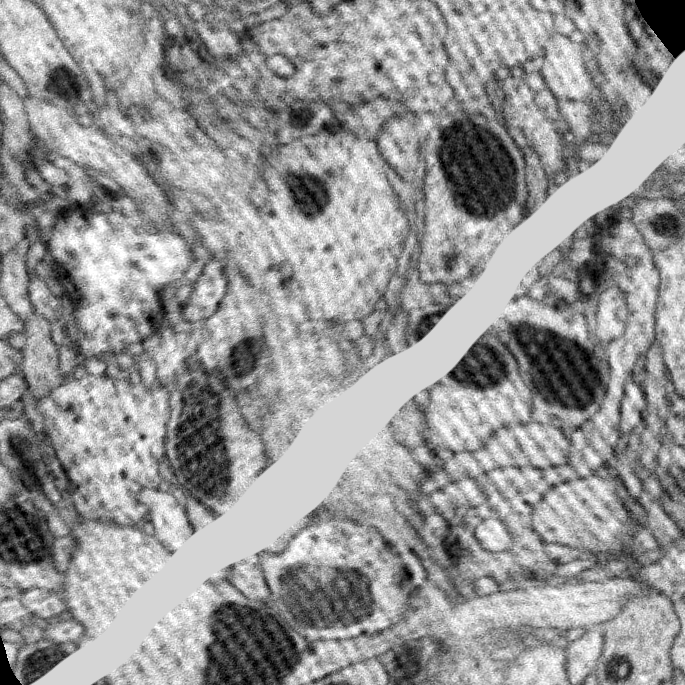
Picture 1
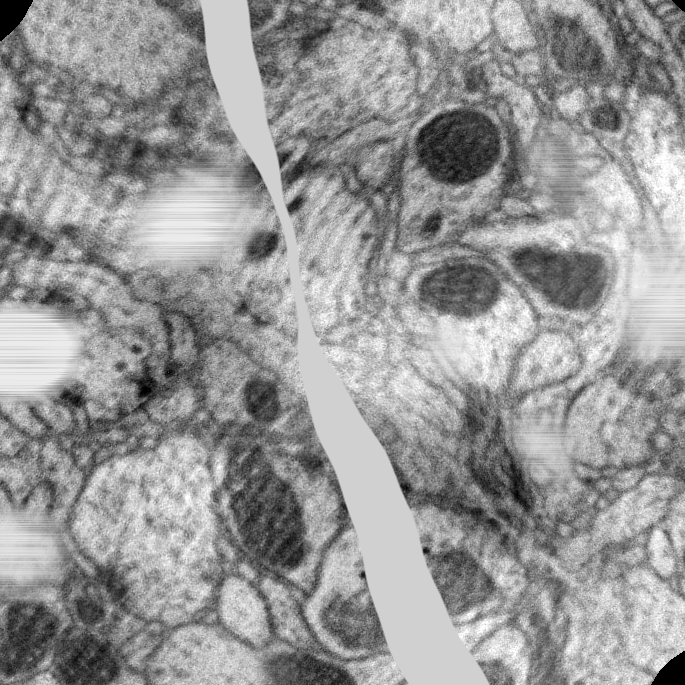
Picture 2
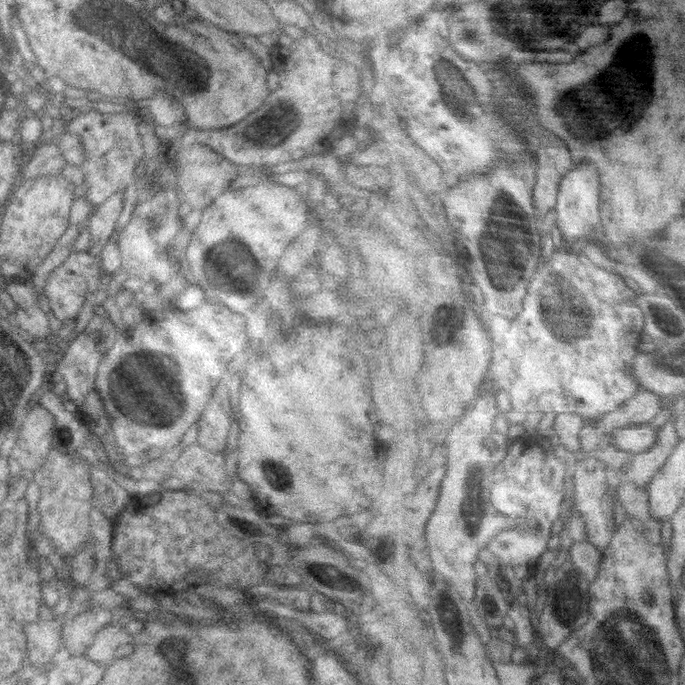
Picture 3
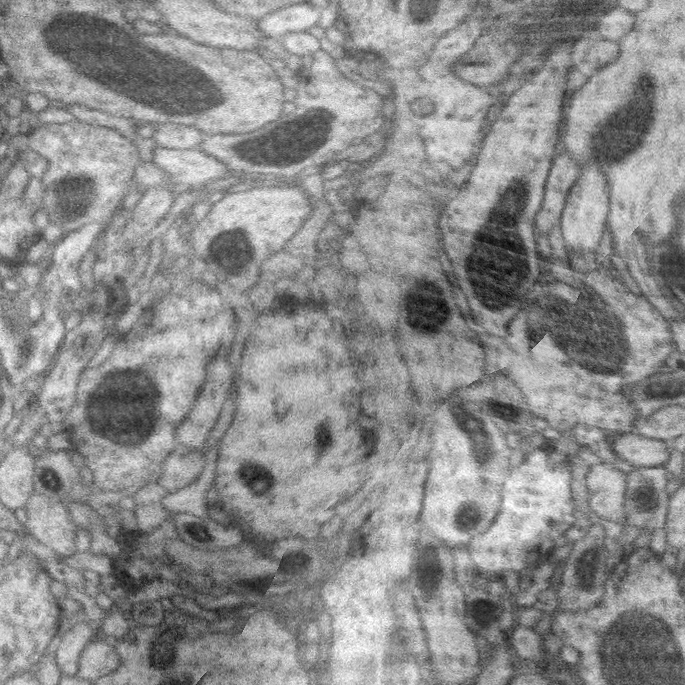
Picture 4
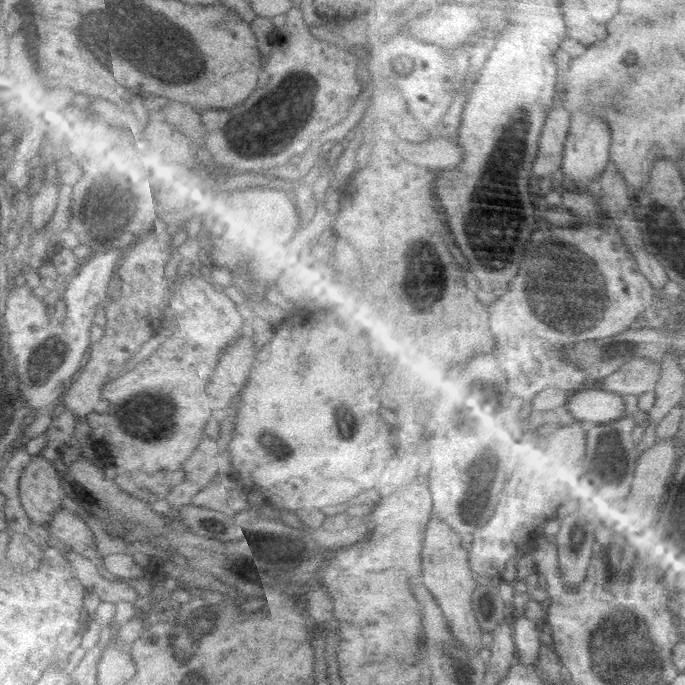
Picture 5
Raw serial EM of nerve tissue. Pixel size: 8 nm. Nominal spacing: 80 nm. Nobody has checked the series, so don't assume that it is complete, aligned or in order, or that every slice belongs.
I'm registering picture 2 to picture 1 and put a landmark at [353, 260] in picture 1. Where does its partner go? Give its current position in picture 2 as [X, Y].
[318, 274]

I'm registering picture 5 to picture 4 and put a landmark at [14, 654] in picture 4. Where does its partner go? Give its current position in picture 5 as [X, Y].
[38, 663]

